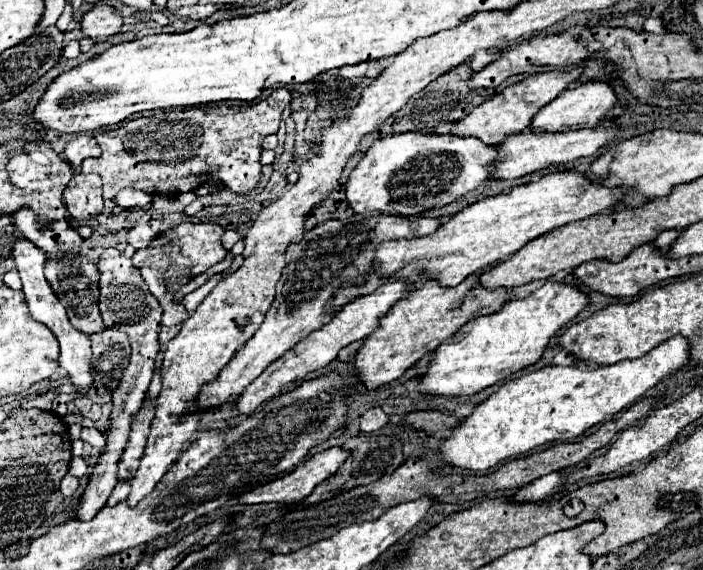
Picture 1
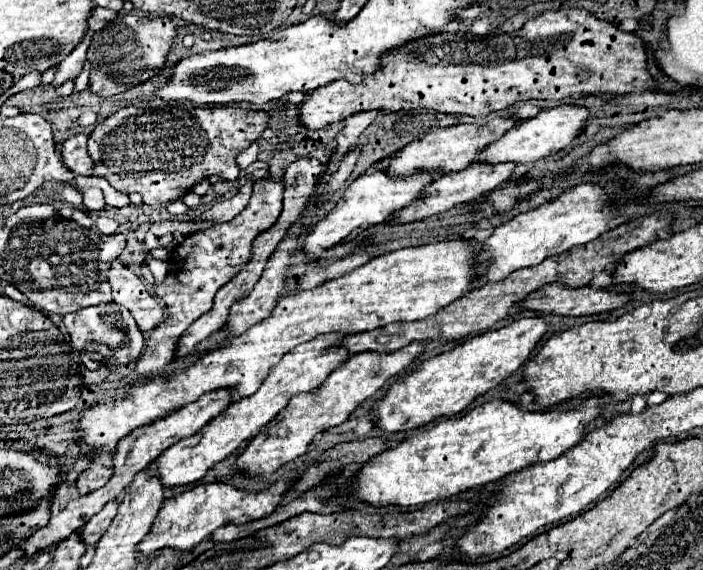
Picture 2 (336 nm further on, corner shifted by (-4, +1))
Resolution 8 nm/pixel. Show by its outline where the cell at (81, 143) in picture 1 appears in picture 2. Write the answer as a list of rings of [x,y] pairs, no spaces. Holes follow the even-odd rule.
[[[75,133],[73,137],[63,141],[61,157],[75,175],[91,175],[93,173],[91,157],[87,155],[87,139],[89,139],[87,133]]]

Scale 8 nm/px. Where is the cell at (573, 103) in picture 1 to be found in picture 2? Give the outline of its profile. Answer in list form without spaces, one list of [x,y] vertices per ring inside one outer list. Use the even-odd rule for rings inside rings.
[[[559,105],[553,109],[543,109],[543,111],[539,111],[537,117],[515,125],[507,135],[503,135],[501,139],[493,141],[487,147],[483,147],[477,153],[475,161],[489,163],[489,165],[507,163],[507,161],[511,161],[511,163],[533,163],[537,159],[559,153],[581,133],[583,123],[587,121],[587,115],[589,115],[589,111],[585,107],[577,107],[577,105]]]

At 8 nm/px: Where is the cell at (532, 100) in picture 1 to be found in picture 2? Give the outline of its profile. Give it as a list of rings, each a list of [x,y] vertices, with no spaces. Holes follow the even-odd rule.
[[[497,117],[497,119],[493,119],[485,125],[453,125],[453,127],[445,127],[445,129],[435,129],[429,135],[425,135],[423,139],[413,141],[407,147],[403,147],[401,151],[397,151],[391,157],[389,167],[385,169],[385,173],[389,177],[409,177],[417,171],[427,171],[427,173],[463,171],[465,167],[469,167],[475,161],[477,151],[481,151],[491,141],[503,137],[515,125],[517,125],[517,121],[511,119],[511,117],[505,117],[505,119]]]

